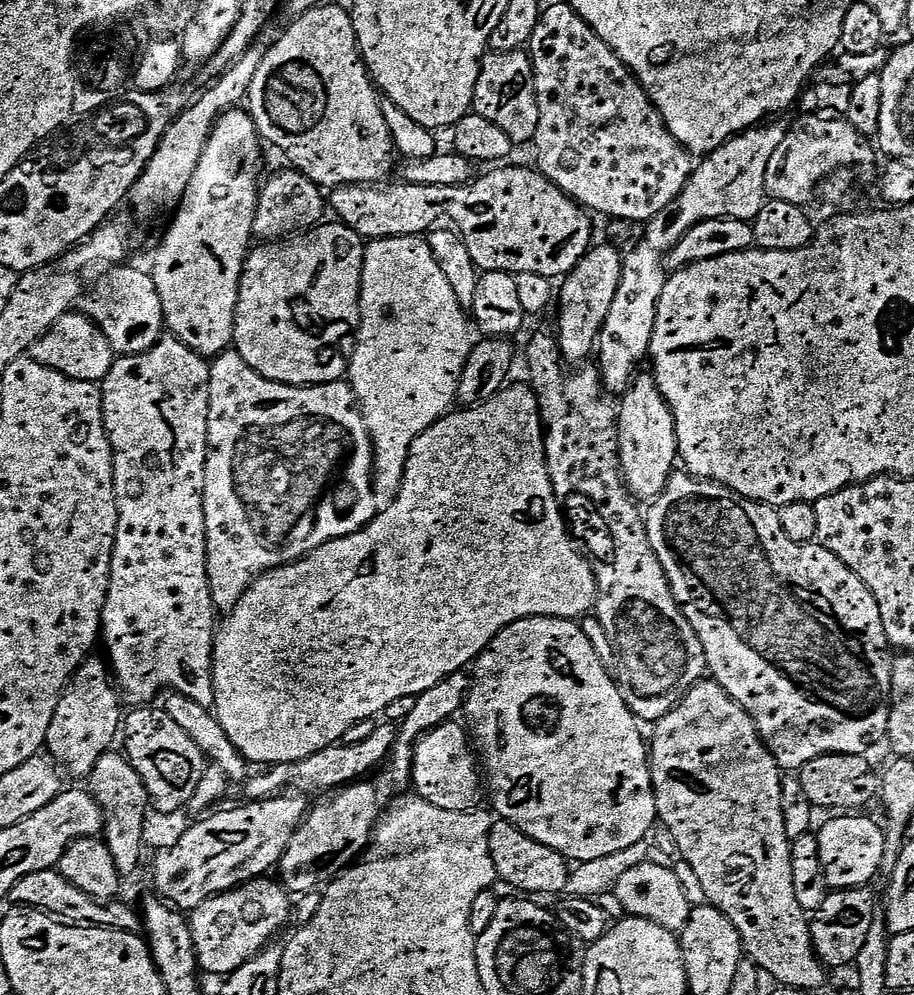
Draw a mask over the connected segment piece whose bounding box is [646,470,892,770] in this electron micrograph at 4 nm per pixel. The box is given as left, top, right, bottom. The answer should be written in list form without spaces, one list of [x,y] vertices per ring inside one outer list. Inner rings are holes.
[[[683,470],[677,471],[675,474],[669,476],[666,486],[660,491],[660,495],[655,497],[647,507],[648,506],[648,512],[646,508],[648,541],[654,550],[654,554],[658,558],[658,562],[662,566],[662,570],[666,574],[672,596],[676,599],[677,604],[680,605],[680,612],[686,618],[686,622],[690,622],[694,634],[702,642],[702,650],[704,651],[704,657],[708,663],[708,672],[710,673],[711,679],[715,680],[717,686],[719,686],[739,708],[744,709],[745,714],[752,719],[756,727],[756,733],[759,734],[764,745],[766,745],[769,752],[772,753],[772,757],[776,760],[776,765],[778,765],[781,770],[788,770],[788,768],[799,770],[806,762],[818,756],[828,756],[832,752],[834,754],[846,754],[847,756],[864,756],[865,753],[867,753],[867,748],[870,747],[875,740],[883,741],[885,739],[888,730],[890,697],[892,695],[892,660],[890,659],[890,655],[888,656],[888,652],[890,653],[890,645],[886,638],[886,630],[882,626],[882,614],[878,610],[878,602],[874,602],[874,594],[870,594],[870,590],[862,582],[862,578],[858,578],[858,574],[854,574],[849,570],[837,556],[830,554],[830,550],[826,550],[821,544],[815,542],[811,544],[799,544],[798,542],[790,542],[790,538],[781,536],[780,523],[776,517],[777,509],[773,508],[772,505],[759,504],[757,500],[748,500],[744,496],[739,496],[736,492],[731,492],[726,486],[715,484],[713,480],[697,480],[695,476],[690,476]]]

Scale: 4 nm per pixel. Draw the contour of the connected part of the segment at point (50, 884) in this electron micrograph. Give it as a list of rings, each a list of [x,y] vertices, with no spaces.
[[[59,870],[26,874],[26,878],[22,878],[12,887],[10,900],[13,900],[13,905],[36,908],[66,924],[90,928],[117,928],[119,932],[136,932],[140,924],[137,911],[135,914],[131,906],[123,904],[120,898],[113,899],[109,904],[90,898],[70,882],[66,882]]]

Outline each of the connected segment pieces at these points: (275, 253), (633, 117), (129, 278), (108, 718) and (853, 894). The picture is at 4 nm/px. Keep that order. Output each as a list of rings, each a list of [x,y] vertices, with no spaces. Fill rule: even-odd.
[[[321,222],[315,228],[309,228],[293,235],[291,238],[281,239],[279,242],[264,242],[249,251],[244,262],[244,272],[240,275],[240,293],[236,302],[236,317],[232,330],[235,351],[258,374],[267,380],[277,380],[279,384],[295,384],[307,386],[310,384],[329,384],[335,380],[344,380],[348,370],[348,360],[340,353],[339,344],[355,333],[360,323],[360,279],[364,273],[364,250],[366,241],[354,230],[350,230],[342,223]]]
[[[567,2],[552,4],[549,8],[547,5],[541,11],[526,51],[532,57],[538,102],[535,167],[581,208],[597,217],[652,220],[658,210],[664,210],[682,192],[692,177],[694,157],[672,137],[644,87],[636,81],[622,58],[598,38],[596,31]]]
[[[128,266],[109,267],[105,271],[108,273],[98,277],[96,285],[81,295],[78,308],[100,327],[100,332],[110,342],[113,353],[136,356],[156,343],[166,325],[162,302],[158,298],[158,290],[151,275],[145,269],[143,272],[140,268],[124,267]]]
[[[87,660],[77,667],[70,683],[59,693],[46,739],[47,755],[65,773],[68,771],[80,778],[91,774],[94,762],[98,762],[98,758],[113,747],[112,739],[115,736],[117,739],[122,728],[122,702],[110,679],[107,665],[102,660]]]
[[[866,886],[835,889],[825,896],[822,904],[811,915],[809,928],[812,944],[825,967],[843,969],[859,957],[878,910],[877,905],[876,908],[874,906],[874,898],[870,891],[872,890]]]

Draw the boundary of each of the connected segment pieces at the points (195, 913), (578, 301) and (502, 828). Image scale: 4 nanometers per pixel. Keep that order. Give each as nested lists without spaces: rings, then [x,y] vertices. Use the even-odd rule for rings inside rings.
[[[272,878],[248,880],[191,909],[192,948],[201,973],[227,978],[279,937],[280,927],[290,920],[290,896],[275,879],[268,879]]]
[[[597,243],[588,249],[586,255],[576,263],[574,270],[563,277],[558,288],[558,304],[560,313],[556,316],[554,335],[560,346],[560,355],[565,361],[582,362],[586,356],[594,352],[602,326],[606,322],[606,314],[610,314],[610,302],[614,302],[614,294],[618,294],[620,273],[622,271],[622,252],[611,248],[608,244]]]
[[[507,822],[493,823],[492,833],[488,835],[488,845],[497,877],[501,881],[505,880],[510,887],[517,888],[520,891],[517,893],[540,897],[565,891],[570,873],[569,861],[562,854],[550,850],[550,846],[542,846],[542,842],[530,838],[521,828]]]

